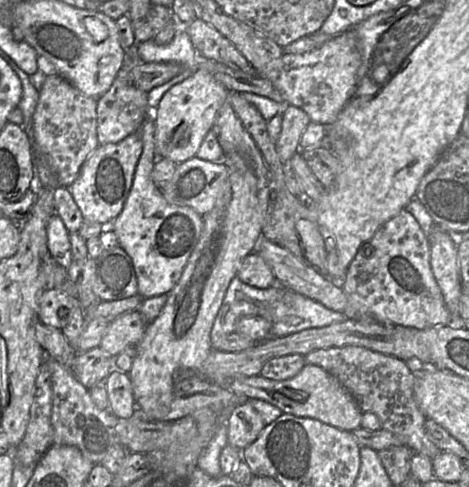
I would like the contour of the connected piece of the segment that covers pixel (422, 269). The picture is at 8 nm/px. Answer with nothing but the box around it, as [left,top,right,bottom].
[342,208,450,329]

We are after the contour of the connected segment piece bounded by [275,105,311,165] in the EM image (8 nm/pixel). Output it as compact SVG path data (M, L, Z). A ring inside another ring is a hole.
M285 105L282 115L282 130L275 144L280 160L287 165L290 158L300 150L300 138L311 120L296 106Z

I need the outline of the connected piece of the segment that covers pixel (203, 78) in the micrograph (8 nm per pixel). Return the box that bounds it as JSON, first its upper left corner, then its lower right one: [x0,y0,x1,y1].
[152,67,229,164]

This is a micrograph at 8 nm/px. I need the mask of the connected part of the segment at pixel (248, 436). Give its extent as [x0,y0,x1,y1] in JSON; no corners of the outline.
[227,401,266,451]

